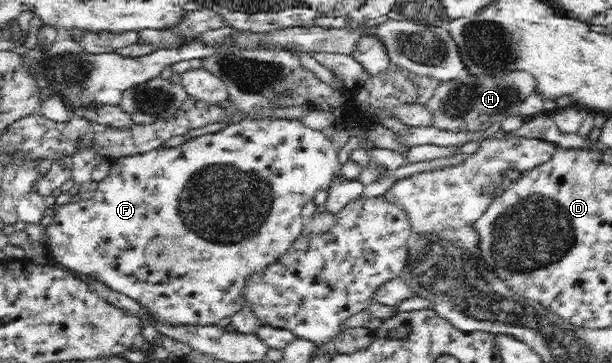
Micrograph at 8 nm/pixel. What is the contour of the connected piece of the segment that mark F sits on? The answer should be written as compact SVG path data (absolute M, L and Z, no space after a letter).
M266 118L261 121L246 119L237 124L231 124L218 133L193 138L179 147L161 146L145 153L121 157L111 165L109 175L98 183L98 188L91 199L83 200L81 203L63 204L51 216L49 225L44 227L44 244L50 254L65 269L105 280L110 289L123 292L133 299L143 302L143 305L147 306L151 312L169 323L216 325L221 319L233 317L243 309L242 285L246 275L253 270L264 268L269 262L276 260L299 237L304 228L303 205L314 197L318 189L327 189L331 185L332 179L341 174L337 153L338 151L329 141L328 133L305 128L296 120Z

